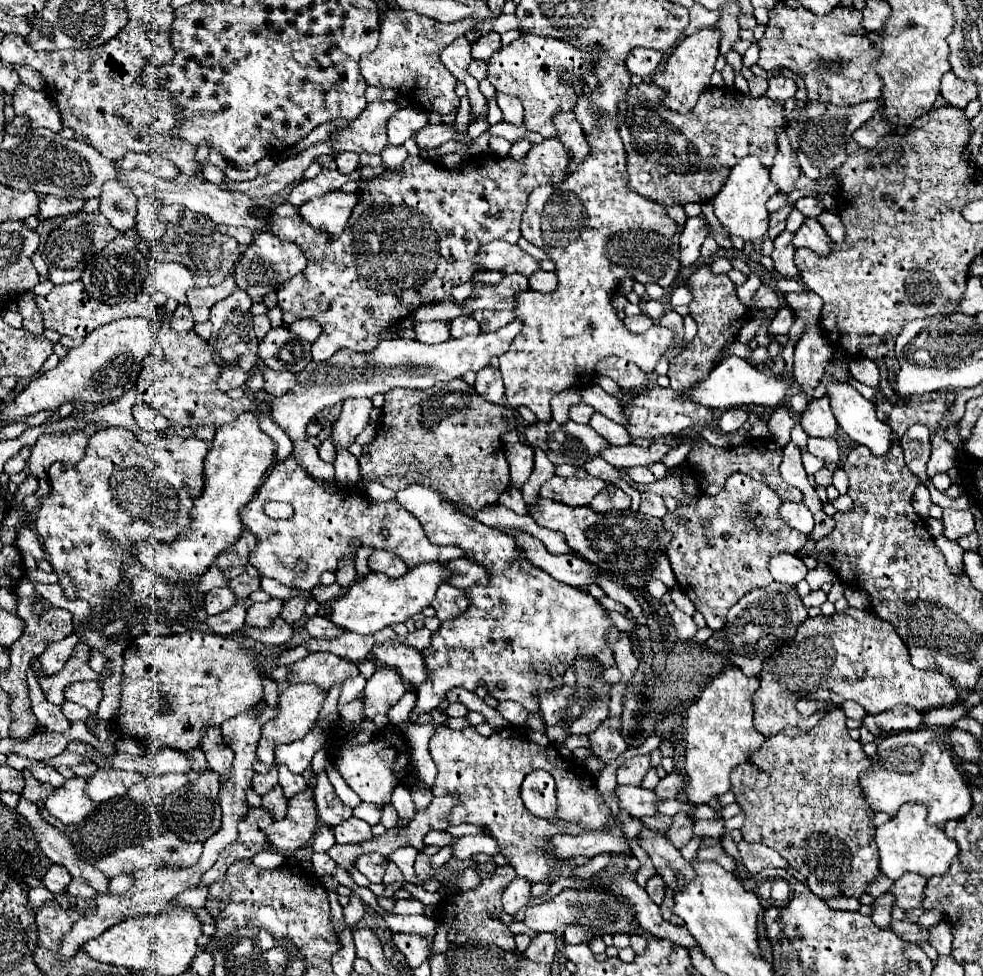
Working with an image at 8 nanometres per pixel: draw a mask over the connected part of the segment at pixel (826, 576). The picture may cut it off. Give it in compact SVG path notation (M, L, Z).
M818 563L814 569L808 571L805 580L809 584L811 590L818 590L822 584L832 582L835 573L829 566L824 563Z

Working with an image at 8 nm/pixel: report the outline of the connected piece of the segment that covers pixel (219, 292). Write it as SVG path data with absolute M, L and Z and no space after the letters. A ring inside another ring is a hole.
M229 273L229 277L227 277L221 285L203 287L203 289L199 289L199 287L189 289L189 293L187 293L187 305L189 305L191 313L193 313L193 319L195 319L197 323L207 321L207 319L209 319L209 309L211 309L217 301L225 299L231 291L235 291L233 273Z

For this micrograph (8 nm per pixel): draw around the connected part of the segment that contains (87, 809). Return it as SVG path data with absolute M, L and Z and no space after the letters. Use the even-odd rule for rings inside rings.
M73 777L65 781L45 801L45 809L65 825L81 823L83 819L87 819L89 813L93 813L97 807L97 803L89 801L89 795L85 793L87 781L87 777Z

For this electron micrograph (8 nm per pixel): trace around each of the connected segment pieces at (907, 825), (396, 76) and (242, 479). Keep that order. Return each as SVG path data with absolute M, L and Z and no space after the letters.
M905 803L889 823L877 827L875 843L879 847L879 867L893 881L909 871L927 879L943 875L949 871L951 861L959 853L955 841L945 835L943 827L927 823L927 805L921 803Z
M403 9L387 11L385 15L381 15L381 35L377 49L373 53L365 53L359 61L361 75L367 81L367 85L383 89L391 87L399 91L399 95L405 97L417 109L447 115L455 111L459 105L459 97L455 95L457 81L439 61L439 53L445 45L465 35L469 29L473 29L473 19L455 23L437 23L413 11Z
M245 411L235 421L221 425L211 441L211 451L205 457L205 487L191 511L191 529L187 529L173 545L157 541L137 543L135 553L143 567L157 571L169 581L203 575L213 565L215 557L241 535L243 523L239 513L261 487L261 479L271 469L273 457L275 443L265 431L261 431L255 411Z

